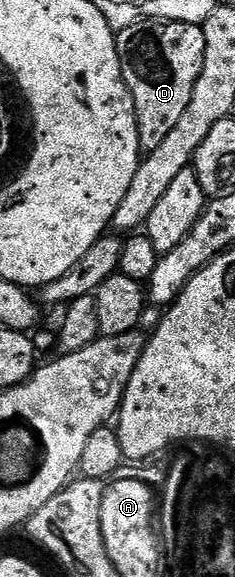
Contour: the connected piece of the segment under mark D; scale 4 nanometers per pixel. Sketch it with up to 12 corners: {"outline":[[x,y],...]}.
{"outline":[[196,23],[117,32],[138,146],[176,129],[204,69]]}

